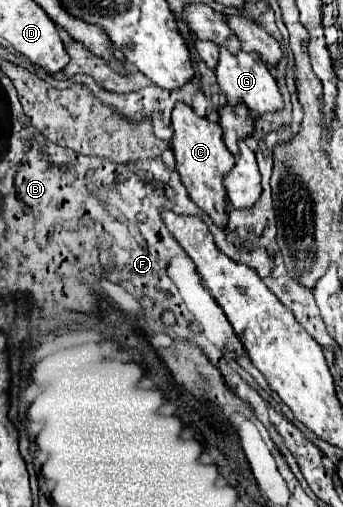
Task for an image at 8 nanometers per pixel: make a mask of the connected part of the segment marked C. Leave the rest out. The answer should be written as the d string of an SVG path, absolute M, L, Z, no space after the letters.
M178 102L172 110L172 130L174 130L172 150L174 150L174 158L176 158L176 170L182 178L182 184L186 186L190 198L202 210L206 210L216 224L226 224L226 206L224 206L226 190L222 186L222 178L226 172L232 170L236 158L232 156L232 152L226 148L226 144L222 140L220 124L198 116L192 110L192 106Z

